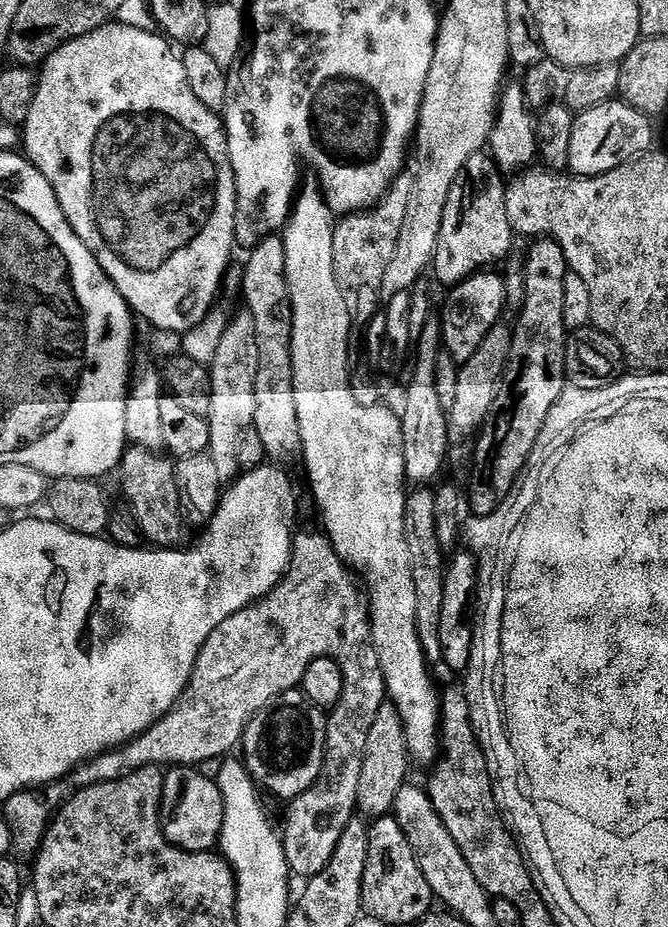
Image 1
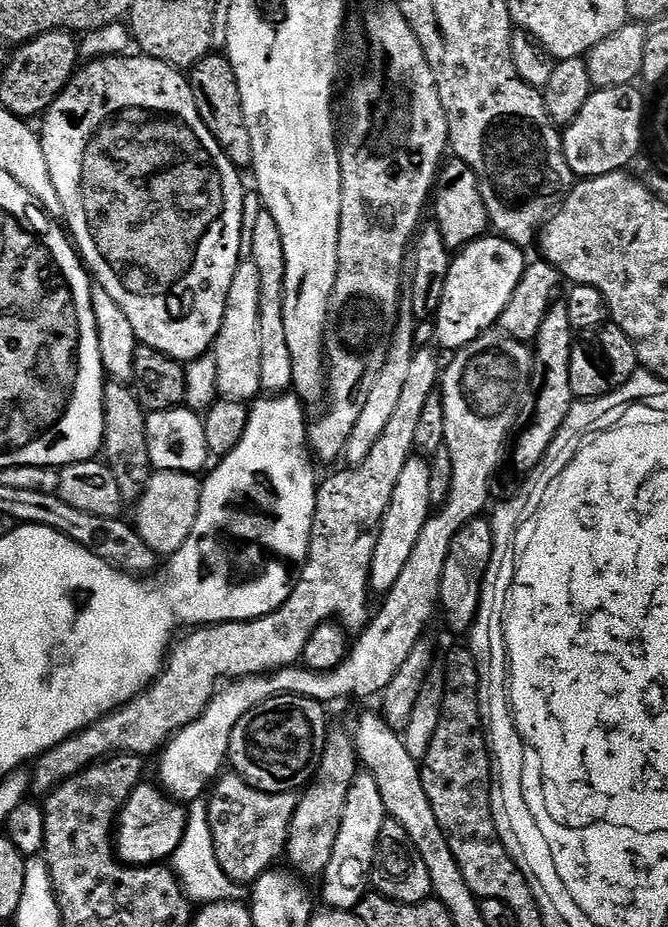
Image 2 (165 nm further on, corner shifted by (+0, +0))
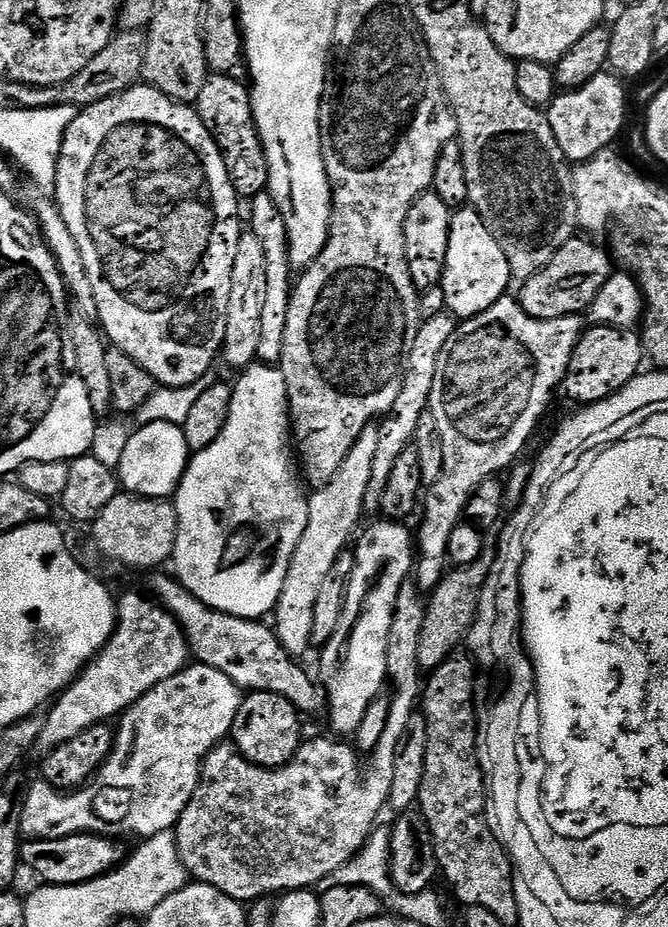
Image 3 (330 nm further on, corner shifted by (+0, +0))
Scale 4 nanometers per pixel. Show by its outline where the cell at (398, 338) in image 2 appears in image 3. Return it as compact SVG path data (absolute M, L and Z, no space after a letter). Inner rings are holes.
M370 426L362 430L358 442L354 442L334 478L308 496L306 530L302 534L302 542L298 542L298 550L294 550L294 558L290 558L290 570L286 570L286 582L274 609L274 631L280 644L293 658L301 658L307 654L308 648L313 647L314 602L318 602L318 590L322 590L322 582L326 582L326 574L330 574L334 562L349 547L353 539L352 531L361 527L360 515L366 512L366 490L374 474L374 458L378 455L379 441L379 427Z

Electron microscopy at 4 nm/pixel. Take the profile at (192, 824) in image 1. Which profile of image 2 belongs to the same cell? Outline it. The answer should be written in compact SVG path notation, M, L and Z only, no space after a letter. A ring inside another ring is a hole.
M142 782L130 794L130 798L124 803L124 809L116 817L114 825L114 851L119 863L129 866L156 866L161 862L171 861L171 858L179 843L182 842L183 835L186 834L189 809L183 803L177 802L161 790L155 783Z

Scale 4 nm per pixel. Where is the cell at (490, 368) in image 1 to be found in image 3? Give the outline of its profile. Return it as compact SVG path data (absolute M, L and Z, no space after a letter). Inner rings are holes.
M573 238L550 258L550 262L538 274L519 285L518 299L522 310L530 314L530 318L549 320L587 313L588 308L598 298L598 290L606 286L609 276L614 271L614 266L608 262L603 250L588 240Z

